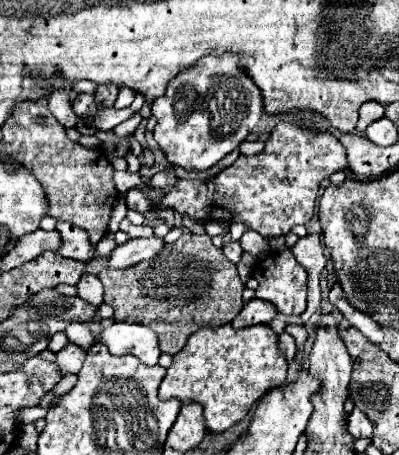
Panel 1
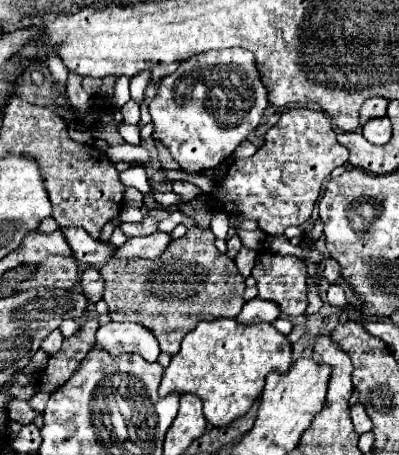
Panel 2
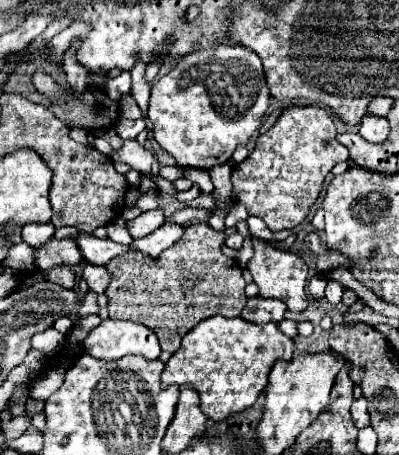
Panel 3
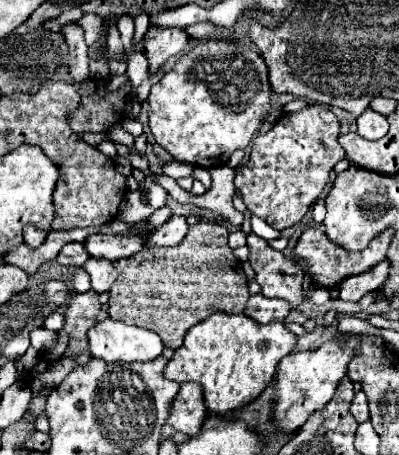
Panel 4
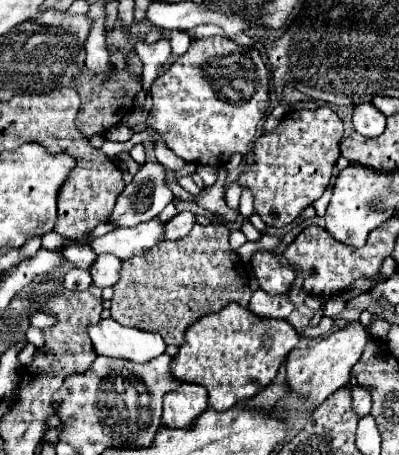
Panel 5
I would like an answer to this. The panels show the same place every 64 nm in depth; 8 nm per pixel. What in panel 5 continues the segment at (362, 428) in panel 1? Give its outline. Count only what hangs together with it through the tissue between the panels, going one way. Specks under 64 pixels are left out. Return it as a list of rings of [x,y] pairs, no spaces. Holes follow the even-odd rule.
[[[352,386],[352,408],[358,416],[366,416],[372,408],[372,398],[370,392],[362,386]]]

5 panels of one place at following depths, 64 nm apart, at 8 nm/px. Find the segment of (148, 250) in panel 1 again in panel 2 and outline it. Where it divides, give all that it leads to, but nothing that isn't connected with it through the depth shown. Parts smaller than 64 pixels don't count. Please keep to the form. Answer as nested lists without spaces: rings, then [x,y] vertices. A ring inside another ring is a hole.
[[[154,232],[144,238],[128,238],[126,244],[116,248],[116,256],[120,260],[132,260],[132,258],[158,258],[164,248],[170,244],[170,234]]]

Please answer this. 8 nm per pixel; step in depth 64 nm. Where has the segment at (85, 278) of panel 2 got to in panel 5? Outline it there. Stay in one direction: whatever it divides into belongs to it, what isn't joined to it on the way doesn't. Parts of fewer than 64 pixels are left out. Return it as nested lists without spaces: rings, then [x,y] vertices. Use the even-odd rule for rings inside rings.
[[[98,256],[96,264],[92,264],[90,274],[92,274],[92,284],[98,288],[114,286],[116,280],[120,278],[120,260],[116,256]]]

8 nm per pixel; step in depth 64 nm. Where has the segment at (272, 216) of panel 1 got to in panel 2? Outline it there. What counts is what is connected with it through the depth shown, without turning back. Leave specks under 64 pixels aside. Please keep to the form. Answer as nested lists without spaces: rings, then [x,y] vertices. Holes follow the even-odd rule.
[[[290,110],[280,116],[276,126],[272,126],[266,132],[264,146],[252,156],[252,158],[238,158],[234,164],[224,172],[222,180],[214,184],[214,190],[206,194],[204,202],[210,200],[212,212],[226,212],[226,214],[242,214],[248,220],[258,222],[260,230],[268,236],[282,236],[288,226],[300,226],[304,224],[316,204],[316,198],[320,194],[322,180],[330,176],[330,172],[342,164],[348,162],[348,150],[338,144],[336,132],[330,124],[330,118],[322,112],[314,110]],[[178,180],[178,182],[174,182],[174,184],[172,184],[172,192],[174,192],[174,194],[178,194],[180,204],[192,202],[194,198],[198,198],[198,196],[202,196],[202,194],[204,194],[198,186],[194,186],[192,182],[186,182],[186,180]]]

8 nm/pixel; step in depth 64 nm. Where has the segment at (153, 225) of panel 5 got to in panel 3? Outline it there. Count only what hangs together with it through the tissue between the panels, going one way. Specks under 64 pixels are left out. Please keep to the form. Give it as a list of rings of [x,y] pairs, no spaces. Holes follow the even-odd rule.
[[[78,232],[74,236],[74,240],[84,256],[84,262],[90,262],[90,264],[108,264],[112,258],[128,252],[128,246],[116,244],[110,238],[100,240],[100,238],[96,238],[92,234],[84,234],[84,232]]]

